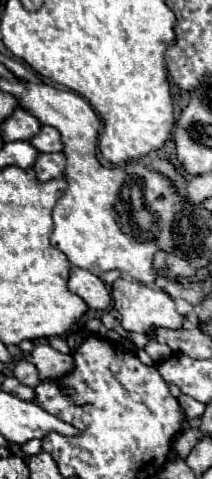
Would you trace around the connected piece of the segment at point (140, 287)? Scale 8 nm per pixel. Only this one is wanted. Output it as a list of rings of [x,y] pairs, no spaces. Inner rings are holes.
[[[116,279],[112,285],[112,301],[114,307],[120,313],[120,325],[126,331],[136,331],[136,333],[148,333],[150,327],[168,327],[168,329],[180,329],[184,317],[176,311],[174,301],[170,299],[168,293],[152,289],[144,283],[132,281],[132,279]]]

